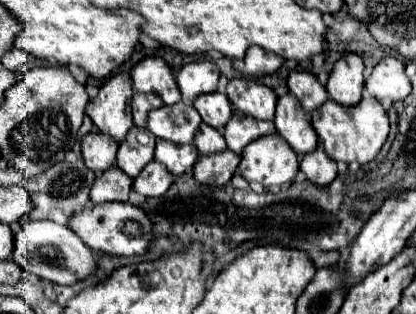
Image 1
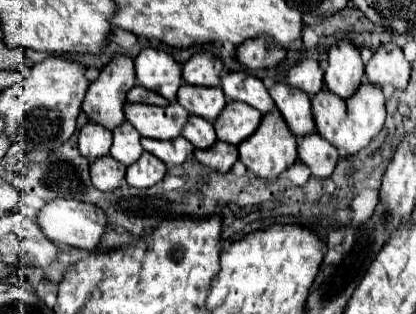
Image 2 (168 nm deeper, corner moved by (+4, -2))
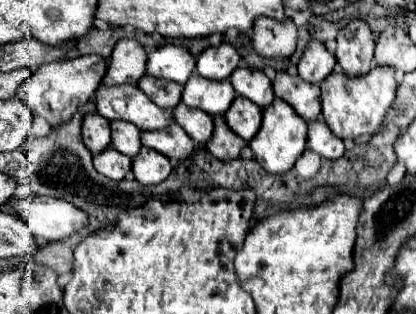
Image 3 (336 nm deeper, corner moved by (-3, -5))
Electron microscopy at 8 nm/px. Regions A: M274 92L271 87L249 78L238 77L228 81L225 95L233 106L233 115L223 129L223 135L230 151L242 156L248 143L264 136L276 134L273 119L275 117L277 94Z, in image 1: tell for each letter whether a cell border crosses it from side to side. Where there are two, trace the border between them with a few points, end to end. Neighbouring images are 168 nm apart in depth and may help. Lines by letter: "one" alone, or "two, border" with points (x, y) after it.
A: two, border (233, 110), (235, 109), (260, 120), (272, 121)

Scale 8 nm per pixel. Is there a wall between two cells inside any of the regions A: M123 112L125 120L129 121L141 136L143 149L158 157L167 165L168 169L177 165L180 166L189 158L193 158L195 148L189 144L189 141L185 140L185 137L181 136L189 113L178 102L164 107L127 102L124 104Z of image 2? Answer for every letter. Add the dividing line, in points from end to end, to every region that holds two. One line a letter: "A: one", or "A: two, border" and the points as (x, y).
A: two, border (180, 136), (169, 140), (141, 137)

